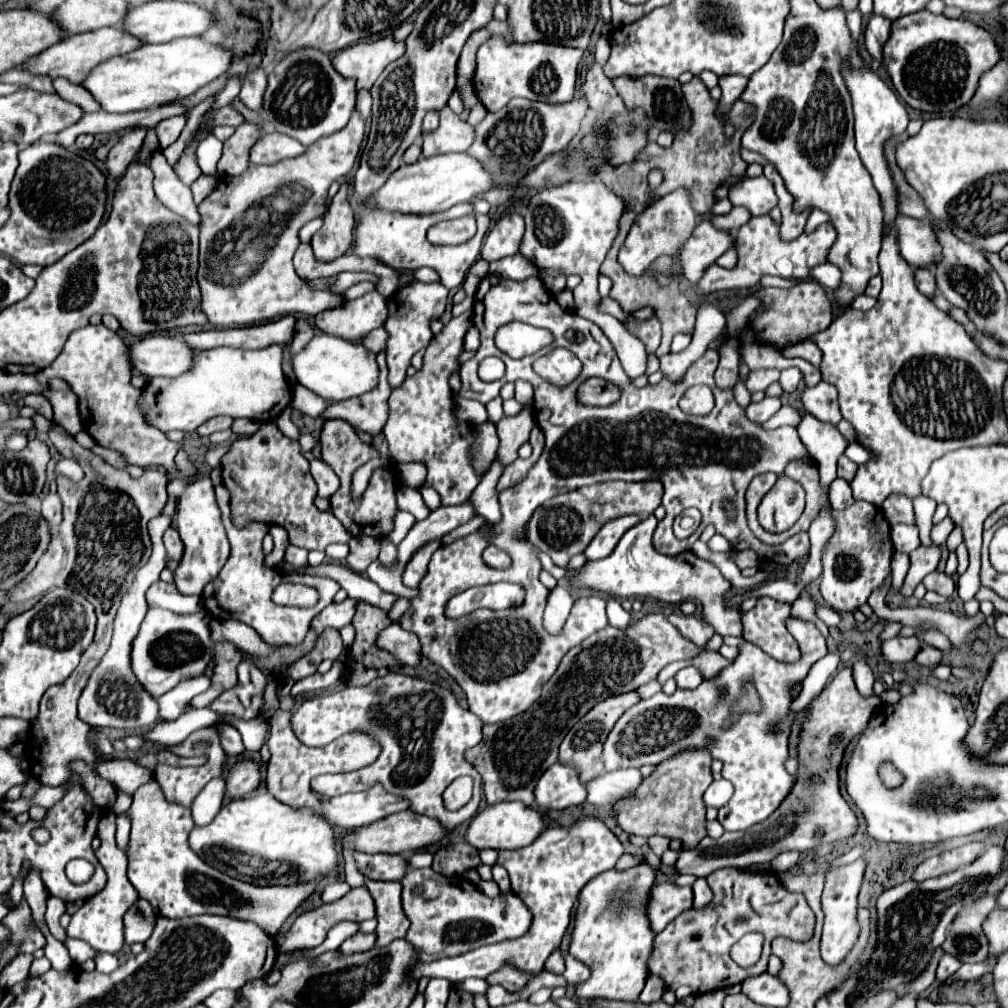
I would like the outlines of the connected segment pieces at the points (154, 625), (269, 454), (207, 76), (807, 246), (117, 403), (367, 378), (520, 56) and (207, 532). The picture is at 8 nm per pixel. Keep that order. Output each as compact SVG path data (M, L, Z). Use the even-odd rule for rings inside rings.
M167 610L147 612L139 628L139 634L131 644L131 670L147 692L159 698L161 694L171 690L175 682L203 674L205 666L213 658L211 654L213 642L207 634L207 622L209 622L209 614L205 610L191 616L171 614Z
M273 421L261 422L255 434L233 440L229 452L221 460L221 470L223 486L231 494L231 520L237 528L243 528L253 520L265 524L279 524L289 532L290 544L305 550L325 550L333 542L349 542L351 534L343 530L343 524L333 514L319 512L313 504L313 498L317 496L317 484L309 474L309 462L303 458L299 442L283 436Z
M175 38L165 44L143 44L133 52L95 66L81 82L105 112L137 112L181 100L225 74L233 54L201 38Z
M765 216L765 218L751 218L745 226L741 226L737 238L735 238L735 250L739 254L739 262L735 268L727 270L717 264L711 264L703 278L695 284L697 296L709 296L713 292L725 292L735 288L751 288L759 284L763 274L773 274L781 278L809 278L809 270L817 264L823 264L827 260L827 250L831 248L831 242L835 240L835 230L831 224L821 224L813 234L801 234L799 238L791 242L783 242L777 236L777 224Z
M103 324L83 326L69 336L63 352L51 362L51 366L37 372L35 378L41 386L47 386L49 378L63 378L71 384L73 392L79 398L81 422L87 434L91 434L99 446L121 450L121 456L129 464L142 468L162 466L171 478L175 478L175 454L181 444L167 440L161 430L155 430L147 426L147 422L143 422L143 412L137 408L141 392L131 386L131 366L127 366L123 350L125 344L113 330L105 328Z
M315 334L307 346L293 356L293 372L301 386L329 402L347 400L373 390L379 376L373 352L369 352L363 344L351 344L327 334Z
M491 36L477 50L477 68L473 76L473 88L481 104L489 112L497 112L515 96L527 100L539 100L549 104L569 102L575 94L577 64L583 52L577 48L555 46L547 42L529 42L529 44L507 44L501 36Z
M209 478L195 480L171 480L167 486L167 494L177 498L177 532L183 542L183 558L177 566L175 586L181 594L201 594L203 586L211 582L223 564L227 562L231 550L221 524L221 514L215 502L213 484Z

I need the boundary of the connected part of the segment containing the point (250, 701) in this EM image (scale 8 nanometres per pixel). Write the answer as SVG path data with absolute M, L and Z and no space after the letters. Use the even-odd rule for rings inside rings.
M237 666L237 684L215 698L209 708L223 716L235 716L243 720L257 718L263 708L263 692L267 678L259 668Z

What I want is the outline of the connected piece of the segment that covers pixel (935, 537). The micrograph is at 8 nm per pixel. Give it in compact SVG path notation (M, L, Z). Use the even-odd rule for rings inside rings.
M945 518L941 520L939 524L933 524L933 530L931 530L931 540L937 544L937 546L943 546L943 542L947 540L947 534L953 530L953 522L951 518Z

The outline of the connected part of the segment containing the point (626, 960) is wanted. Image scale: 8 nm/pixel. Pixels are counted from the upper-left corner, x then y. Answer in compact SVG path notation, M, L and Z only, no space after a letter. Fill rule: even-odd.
M651 852L647 854L645 864L633 866L623 872L603 872L587 882L587 886L581 890L569 954L575 960L583 962L591 970L591 976L575 986L575 996L579 1000L603 996L635 1002L639 998L649 976L647 958L651 952L651 942L655 938L655 932L651 932L651 928L647 926L645 910L659 864L659 858Z

